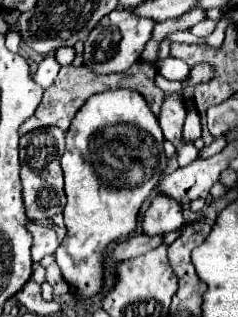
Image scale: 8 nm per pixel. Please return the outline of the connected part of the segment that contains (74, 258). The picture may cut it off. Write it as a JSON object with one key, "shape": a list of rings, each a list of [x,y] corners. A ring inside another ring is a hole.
{"shape":[[[132,89],[96,93],[82,105],[82,109],[72,119],[72,125],[66,131],[66,151],[62,155],[62,171],[68,199],[64,207],[64,223],[68,227],[68,235],[56,249],[54,257],[66,281],[74,285],[80,295],[92,297],[102,289],[102,257],[106,245],[110,241],[130,235],[136,229],[138,209],[150,195],[150,191],[158,187],[160,173],[166,169],[166,155],[162,143],[164,137],[158,125],[158,117],[150,111],[146,99]],[[124,189],[134,189],[134,199],[122,199]]]}

